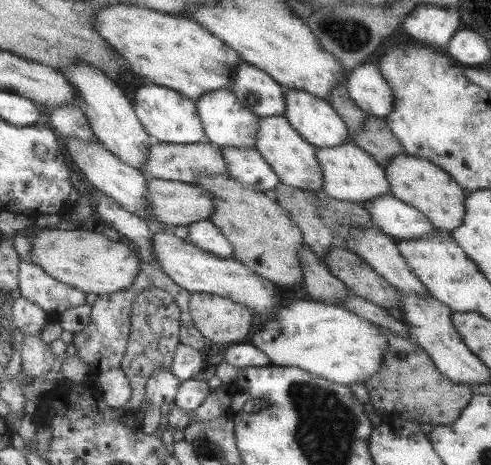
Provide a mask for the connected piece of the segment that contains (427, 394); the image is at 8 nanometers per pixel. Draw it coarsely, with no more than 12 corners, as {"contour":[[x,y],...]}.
{"contour":[[388,327],[365,382],[378,410],[433,427],[474,396],[414,340]]}

